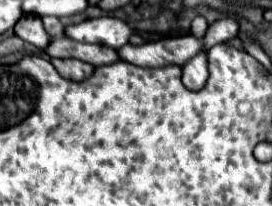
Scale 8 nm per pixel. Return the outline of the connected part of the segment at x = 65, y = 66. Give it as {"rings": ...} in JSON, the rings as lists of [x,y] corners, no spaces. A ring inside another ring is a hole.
{"rings":[[[51,59],[51,63],[65,79],[71,79],[71,81],[81,81],[89,77],[95,69],[93,65],[81,63],[79,59]]]}

